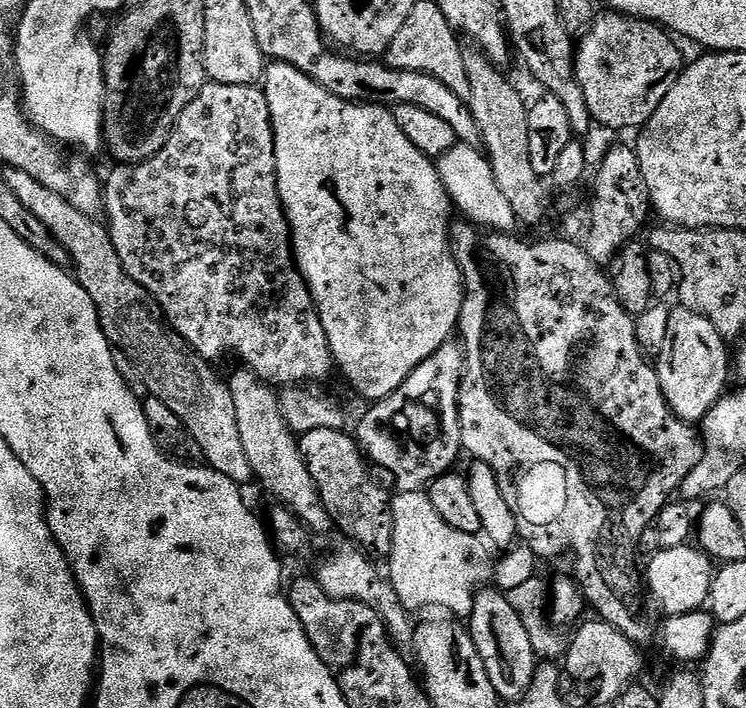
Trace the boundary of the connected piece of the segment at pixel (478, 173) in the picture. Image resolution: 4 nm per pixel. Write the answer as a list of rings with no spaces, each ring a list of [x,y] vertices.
[[[457,142],[435,161],[435,166],[442,178],[442,186],[446,186],[450,194],[455,211],[459,215],[461,212],[464,215],[461,217],[467,223],[490,232],[511,233],[515,229],[512,227],[517,227],[518,221],[510,201],[507,200],[506,194],[502,194],[498,182],[494,182],[494,170],[487,155],[477,145]]]

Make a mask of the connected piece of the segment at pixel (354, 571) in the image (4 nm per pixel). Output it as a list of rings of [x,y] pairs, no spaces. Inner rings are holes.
[[[344,542],[341,548],[334,549],[321,562],[320,569],[314,572],[314,578],[320,583],[322,590],[326,590],[331,596],[339,600],[357,600],[376,609],[382,619],[384,619],[384,625],[388,628],[388,634],[393,641],[400,646],[411,645],[412,633],[414,631],[413,617],[408,609],[402,606],[402,602],[395,590],[392,589],[391,583],[387,579],[381,578],[379,580],[376,577],[376,568],[371,562],[373,563],[359,547]]]

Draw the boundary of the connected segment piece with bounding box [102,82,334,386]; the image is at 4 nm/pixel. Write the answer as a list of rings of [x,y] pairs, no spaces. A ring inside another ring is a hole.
[[[205,83],[204,89],[182,110],[166,146],[158,150],[156,156],[143,160],[141,164],[115,165],[116,169],[103,181],[104,211],[108,216],[106,227],[114,242],[114,250],[118,250],[118,258],[122,258],[122,266],[134,282],[138,282],[152,295],[164,318],[178,335],[200,353],[203,360],[217,362],[227,352],[236,351],[243,367],[263,380],[269,386],[300,386],[304,380],[324,380],[334,372],[334,361],[330,342],[326,338],[326,330],[322,330],[322,322],[318,318],[316,304],[304,281],[304,275],[296,266],[296,258],[292,254],[292,232],[288,228],[288,219],[278,194],[276,181],[276,159],[274,158],[274,134],[270,106],[264,97],[263,87],[247,84],[246,86],[226,86],[225,84]]]

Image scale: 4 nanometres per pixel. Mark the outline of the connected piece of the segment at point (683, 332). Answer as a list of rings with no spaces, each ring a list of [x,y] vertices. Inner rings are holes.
[[[683,306],[673,307],[666,326],[666,342],[655,357],[654,367],[662,394],[678,419],[699,422],[725,395],[730,376],[730,348],[702,314]]]

